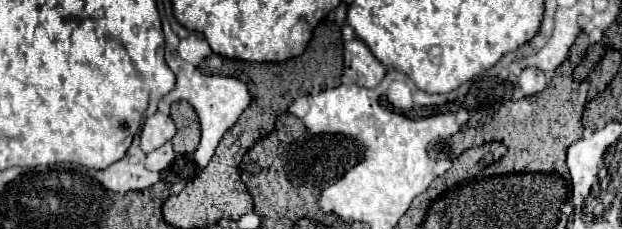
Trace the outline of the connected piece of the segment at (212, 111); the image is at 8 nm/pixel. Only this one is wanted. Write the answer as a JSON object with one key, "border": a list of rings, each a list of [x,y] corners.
{"border":[[[165,20],[165,26],[163,26],[163,32],[165,32],[165,40],[167,40],[167,44],[165,44],[165,62],[177,76],[177,86],[165,98],[167,98],[169,104],[179,100],[187,100],[195,108],[199,124],[201,124],[201,142],[199,142],[199,148],[193,154],[193,160],[195,160],[195,164],[199,168],[205,168],[207,162],[211,160],[221,136],[237,122],[241,112],[251,104],[251,96],[249,96],[247,86],[241,80],[229,78],[229,76],[207,76],[207,74],[199,72],[197,66],[181,60],[181,56],[177,54],[179,38],[169,28],[167,20]]]}

